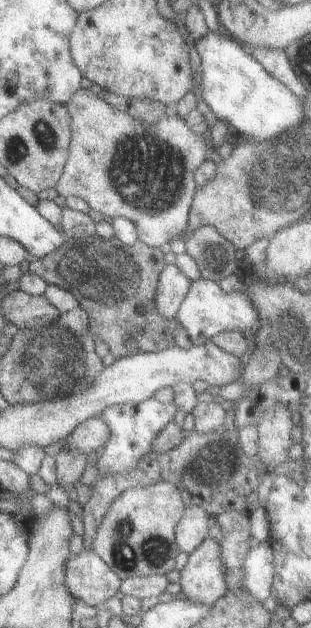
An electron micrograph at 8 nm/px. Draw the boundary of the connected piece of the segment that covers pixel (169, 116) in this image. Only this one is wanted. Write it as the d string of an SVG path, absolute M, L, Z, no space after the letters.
M79 87L75 90L65 107L71 132L68 158L59 181L53 186L57 194L63 198L70 195L81 198L89 210L99 212L103 217L113 219L123 216L131 220L137 228L139 241L147 247L160 247L185 232L189 202L197 188L191 180L191 174L206 160L208 148L215 149L209 140L203 138L202 134L192 132L172 110L153 124L143 123L125 112L111 108L89 88Z

